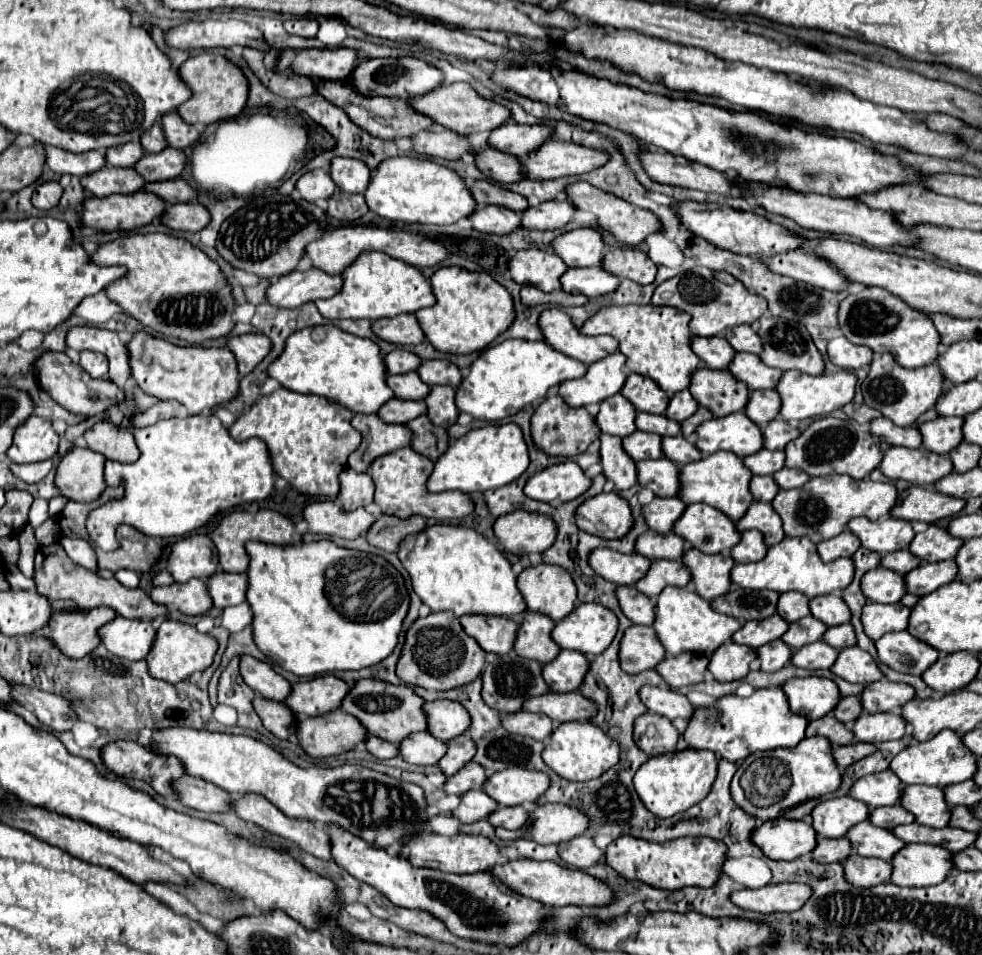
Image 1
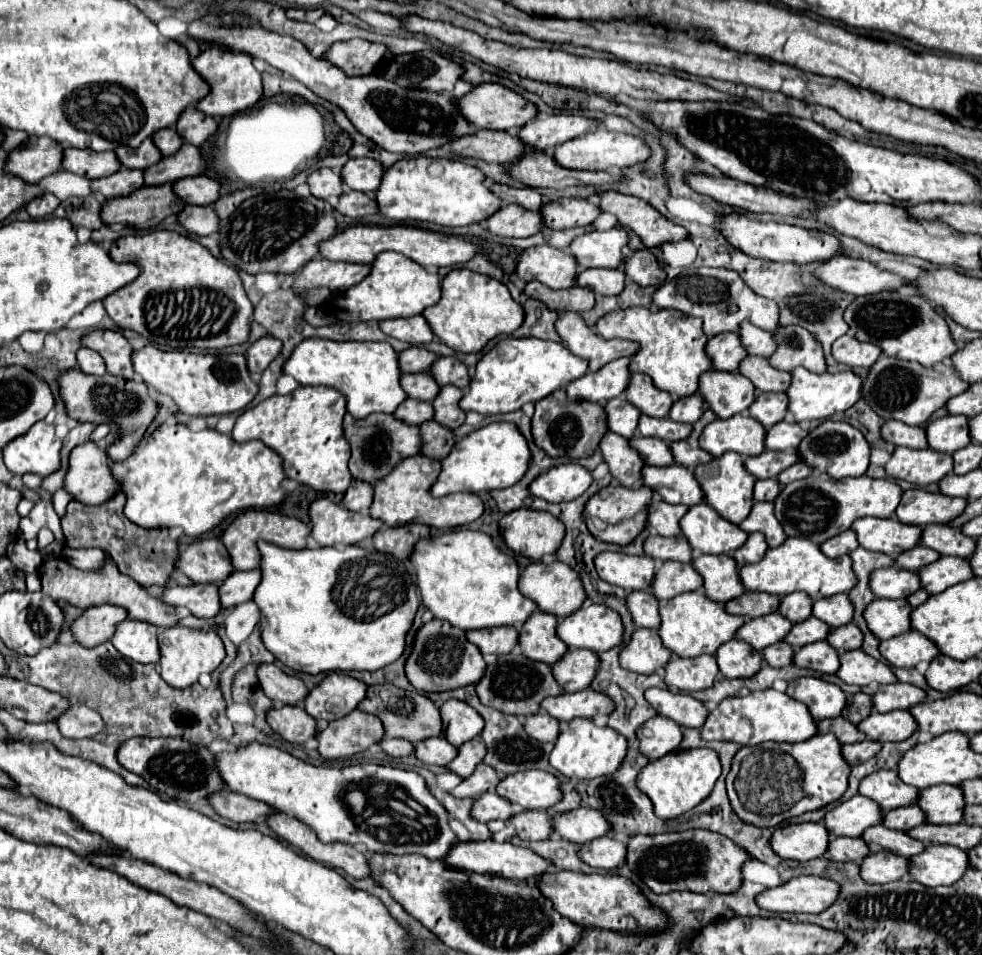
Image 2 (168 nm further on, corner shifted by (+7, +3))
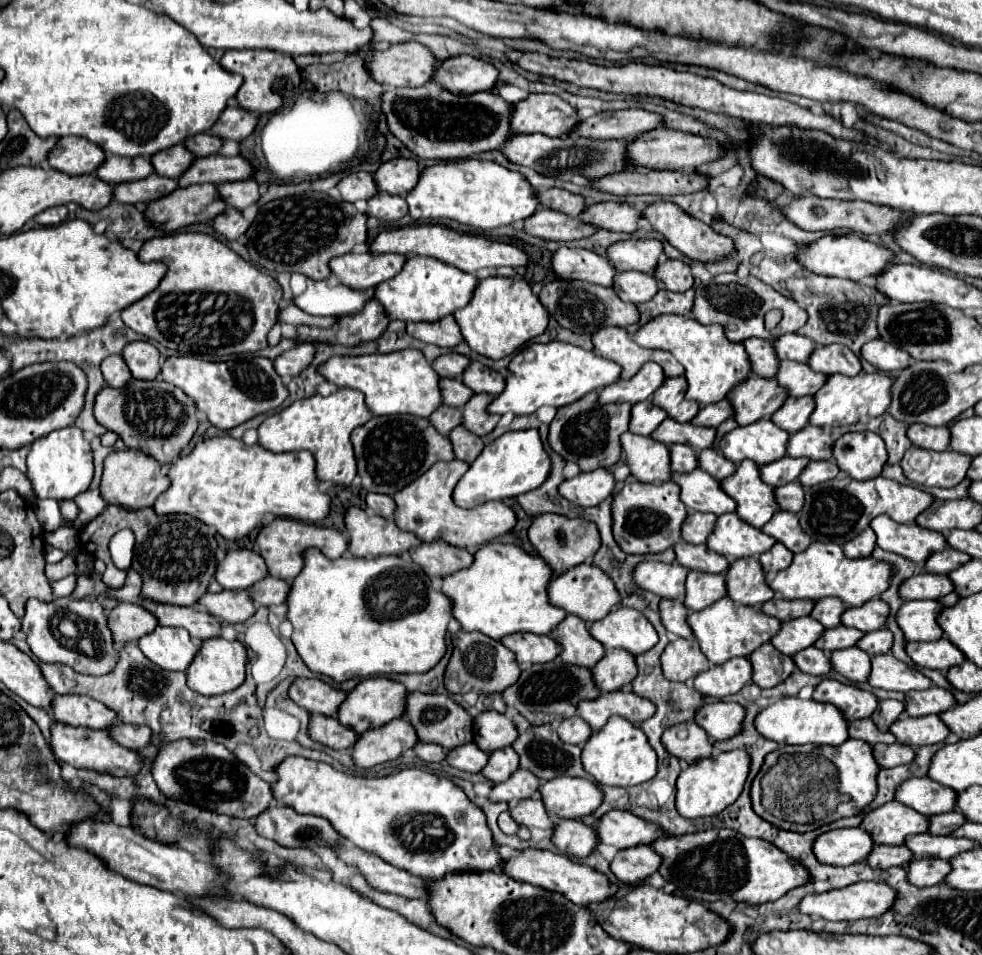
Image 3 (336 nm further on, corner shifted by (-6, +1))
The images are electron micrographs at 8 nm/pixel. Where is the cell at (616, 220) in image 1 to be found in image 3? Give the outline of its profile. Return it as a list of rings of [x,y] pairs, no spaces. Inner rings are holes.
[[[659,200],[659,202],[653,202],[649,204],[649,208],[643,212],[643,216],[651,222],[651,226],[661,232],[669,244],[673,244],[677,250],[681,250],[687,258],[691,260],[699,260],[699,262],[715,262],[719,258],[727,258],[735,252],[735,244],[731,238],[723,236],[723,234],[717,234],[711,226],[707,226],[705,222],[697,220],[697,218],[691,218],[683,208],[679,208],[677,204],[673,202],[665,202],[665,200]]]

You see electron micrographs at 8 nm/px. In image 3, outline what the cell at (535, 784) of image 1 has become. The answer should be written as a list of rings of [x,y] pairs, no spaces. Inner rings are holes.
[[[559,776],[545,782],[541,788],[541,798],[553,820],[577,818],[581,820],[587,814],[593,814],[603,802],[603,792],[599,786],[587,778],[569,778]]]

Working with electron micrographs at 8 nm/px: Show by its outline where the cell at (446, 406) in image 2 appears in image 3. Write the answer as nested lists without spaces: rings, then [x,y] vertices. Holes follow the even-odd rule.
[[[475,394],[465,406],[463,406],[463,426],[479,436],[485,436],[495,430],[499,416],[491,416],[487,412],[487,404],[491,404],[491,394]],[[493,418],[493,422],[491,422]]]

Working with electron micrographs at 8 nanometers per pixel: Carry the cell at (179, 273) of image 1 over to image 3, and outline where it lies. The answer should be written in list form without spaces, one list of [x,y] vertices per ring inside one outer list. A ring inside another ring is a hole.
[[[201,232],[157,236],[143,244],[139,260],[165,262],[169,270],[159,288],[121,312],[131,330],[185,356],[231,356],[267,346],[267,332],[277,322],[283,288],[221,240]]]

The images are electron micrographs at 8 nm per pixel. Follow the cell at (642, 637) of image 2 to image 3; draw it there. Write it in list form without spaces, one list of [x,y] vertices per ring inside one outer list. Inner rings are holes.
[[[675,638],[661,656],[661,668],[667,680],[687,682],[695,678],[695,674],[711,668],[711,664],[703,652],[699,652],[699,644],[695,640]]]

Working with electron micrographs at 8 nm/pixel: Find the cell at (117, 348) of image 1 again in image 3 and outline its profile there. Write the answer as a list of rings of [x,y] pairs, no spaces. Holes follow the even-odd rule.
[[[129,342],[123,350],[123,358],[125,358],[133,378],[155,380],[161,372],[159,350],[149,342]]]

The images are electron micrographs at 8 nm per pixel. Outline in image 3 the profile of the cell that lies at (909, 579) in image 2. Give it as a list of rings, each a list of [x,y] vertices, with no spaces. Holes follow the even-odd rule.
[[[917,574],[909,580],[905,580],[899,588],[899,594],[903,600],[927,600],[927,598],[943,598],[953,592],[951,578],[941,574]]]

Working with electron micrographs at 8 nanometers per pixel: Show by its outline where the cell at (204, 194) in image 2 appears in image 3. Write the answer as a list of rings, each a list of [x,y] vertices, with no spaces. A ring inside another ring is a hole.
[[[253,178],[251,180],[241,180],[241,182],[221,184],[219,194],[227,204],[231,204],[233,208],[239,208],[239,210],[245,210],[247,206],[255,204],[261,198],[259,184]]]

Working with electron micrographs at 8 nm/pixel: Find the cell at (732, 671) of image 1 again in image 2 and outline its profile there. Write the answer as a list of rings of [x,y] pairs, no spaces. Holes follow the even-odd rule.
[[[732,638],[718,648],[716,660],[724,678],[748,678],[762,666],[762,654],[738,638]]]

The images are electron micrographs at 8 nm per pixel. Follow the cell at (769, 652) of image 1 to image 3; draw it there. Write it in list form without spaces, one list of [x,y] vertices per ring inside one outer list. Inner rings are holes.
[[[805,648],[799,654],[793,656],[799,670],[815,676],[825,676],[831,672],[831,660],[829,656],[819,648]]]

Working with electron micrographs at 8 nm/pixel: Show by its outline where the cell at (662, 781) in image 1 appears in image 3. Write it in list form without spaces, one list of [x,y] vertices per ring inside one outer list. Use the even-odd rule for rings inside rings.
[[[745,750],[721,752],[719,756],[709,756],[705,760],[699,760],[697,764],[683,768],[677,778],[679,814],[685,818],[705,818],[723,812],[739,798],[745,780],[749,776],[749,768],[751,768],[751,756],[747,756]]]

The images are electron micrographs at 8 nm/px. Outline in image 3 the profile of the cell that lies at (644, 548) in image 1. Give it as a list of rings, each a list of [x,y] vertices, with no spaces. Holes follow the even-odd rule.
[[[677,544],[675,546],[677,562],[687,570],[725,574],[729,568],[729,560],[717,552],[711,552],[705,544]]]

